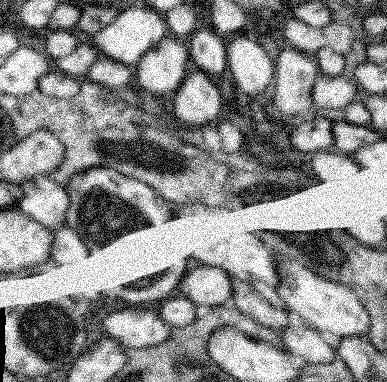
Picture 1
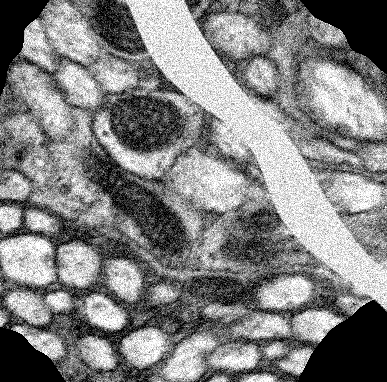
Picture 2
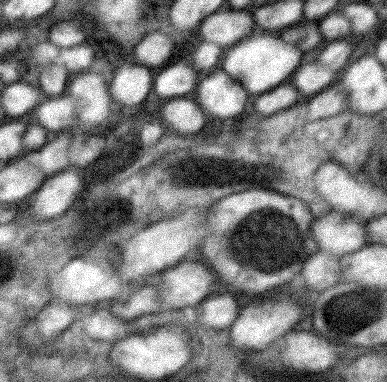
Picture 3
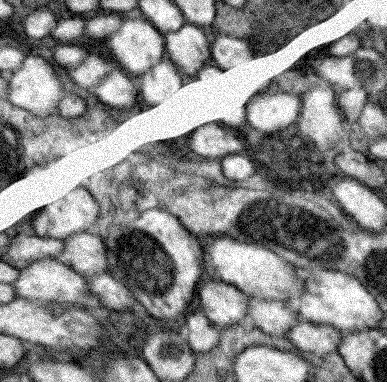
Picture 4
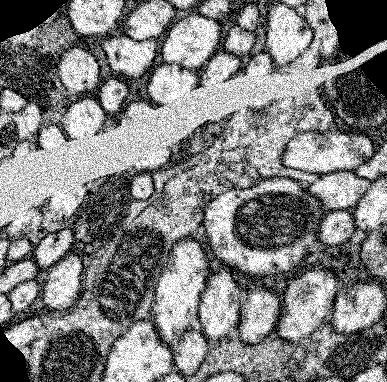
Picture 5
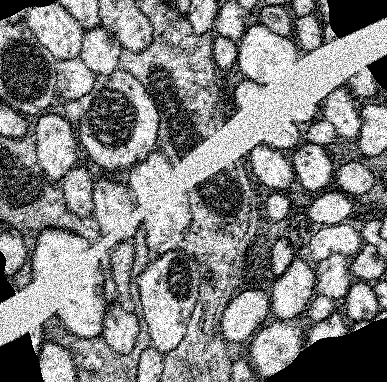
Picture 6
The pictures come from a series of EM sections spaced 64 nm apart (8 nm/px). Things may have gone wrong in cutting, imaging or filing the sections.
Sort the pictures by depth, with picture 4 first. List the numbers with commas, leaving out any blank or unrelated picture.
4, 5, 1, 3, 2, 6

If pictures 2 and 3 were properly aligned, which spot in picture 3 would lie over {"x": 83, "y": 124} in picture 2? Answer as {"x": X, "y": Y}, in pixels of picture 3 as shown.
{"x": 314, "y": 199}

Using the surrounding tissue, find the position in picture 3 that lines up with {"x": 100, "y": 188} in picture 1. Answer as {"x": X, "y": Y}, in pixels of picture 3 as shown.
{"x": 272, "y": 210}

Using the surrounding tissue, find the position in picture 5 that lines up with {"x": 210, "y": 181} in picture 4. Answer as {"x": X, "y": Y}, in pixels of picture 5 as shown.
{"x": 165, "y": 191}

